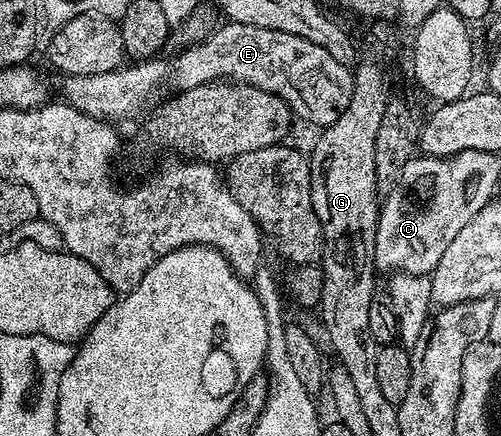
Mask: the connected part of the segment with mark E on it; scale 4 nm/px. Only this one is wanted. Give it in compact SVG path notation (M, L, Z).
M228 21L210 33L203 41L189 44L170 65L170 85L183 91L202 87L211 81L231 79L244 85L262 87L278 95L289 105L293 114L304 121L313 121L317 127L334 123L350 103L353 70L338 63L330 51L270 27L256 27L237 21Z

